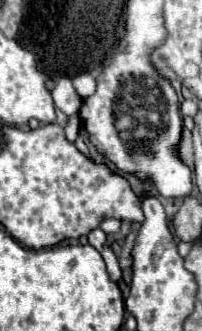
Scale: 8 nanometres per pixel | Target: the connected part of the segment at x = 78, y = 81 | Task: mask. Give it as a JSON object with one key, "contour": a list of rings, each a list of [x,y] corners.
{"contour":[[[81,73],[81,75],[77,75],[73,79],[73,85],[75,85],[75,91],[77,91],[77,95],[81,99],[85,99],[85,97],[95,93],[95,77],[93,77],[93,73]]]}

